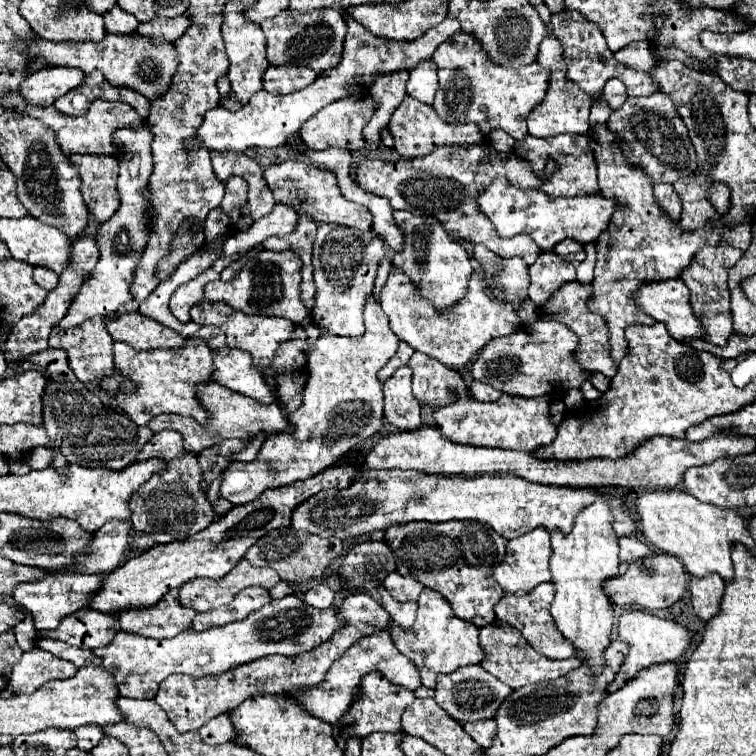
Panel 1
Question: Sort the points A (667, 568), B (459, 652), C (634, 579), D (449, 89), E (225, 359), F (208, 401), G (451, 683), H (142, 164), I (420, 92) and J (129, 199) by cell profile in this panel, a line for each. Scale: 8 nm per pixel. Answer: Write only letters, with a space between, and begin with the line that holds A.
A C
B
D
E
F
G
H J
I

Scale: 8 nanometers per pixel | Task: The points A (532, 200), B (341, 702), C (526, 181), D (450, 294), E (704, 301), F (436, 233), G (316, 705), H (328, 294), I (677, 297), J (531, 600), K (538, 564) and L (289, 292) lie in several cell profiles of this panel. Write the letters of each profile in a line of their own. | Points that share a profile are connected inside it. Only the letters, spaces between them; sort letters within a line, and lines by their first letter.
A
B G
C
D F
E
H
I
J
K
L

